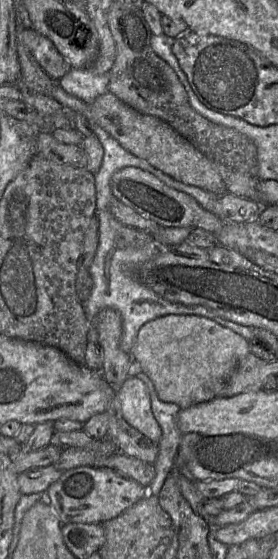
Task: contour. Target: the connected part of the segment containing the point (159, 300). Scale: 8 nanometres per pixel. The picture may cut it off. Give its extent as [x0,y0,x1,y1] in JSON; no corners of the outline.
[48,82,255,354]

